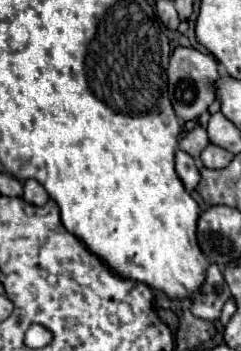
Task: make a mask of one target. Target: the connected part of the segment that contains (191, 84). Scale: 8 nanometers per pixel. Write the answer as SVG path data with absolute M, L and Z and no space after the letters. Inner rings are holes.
M176 47L170 57L170 67L168 67L166 75L168 75L168 95L172 101L172 107L178 115L178 119L182 119L182 121L200 117L216 97L214 83L220 79L220 75L218 75L218 63L210 53L202 53L194 47ZM182 63L188 63L190 67L184 69Z

